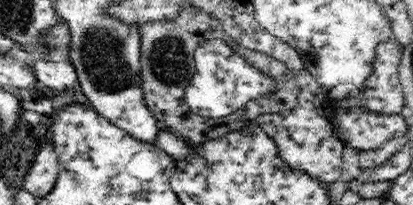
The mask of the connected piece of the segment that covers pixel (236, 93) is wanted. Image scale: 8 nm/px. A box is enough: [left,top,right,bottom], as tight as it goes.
[185,40,270,118]

